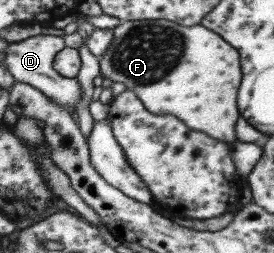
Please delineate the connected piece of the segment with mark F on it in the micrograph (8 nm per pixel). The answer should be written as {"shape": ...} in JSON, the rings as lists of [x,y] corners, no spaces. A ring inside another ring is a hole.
{"shape":[[[166,20],[121,21],[111,31],[112,40],[98,57],[99,76],[108,77],[110,82],[121,82],[126,89],[134,91],[134,95],[150,113],[162,115],[170,112],[188,128],[203,132],[227,145],[237,140],[234,122],[238,120],[236,90],[240,84],[240,64],[238,52],[230,44],[200,24],[185,27]]]}

